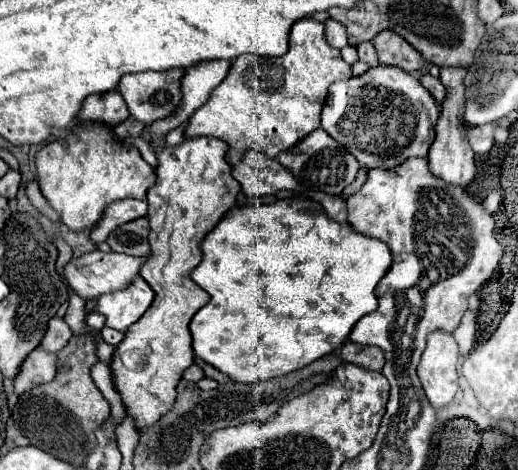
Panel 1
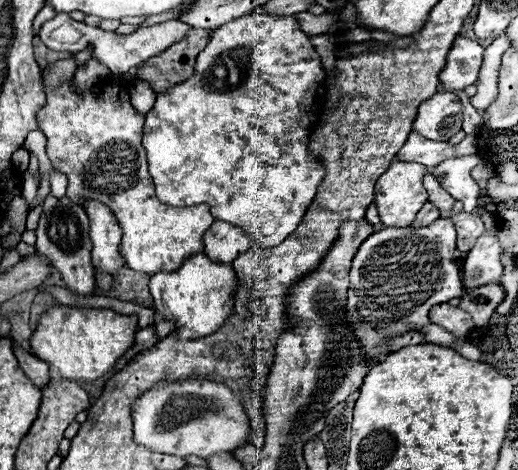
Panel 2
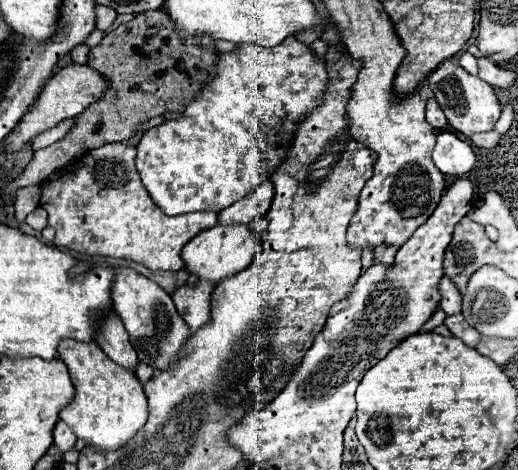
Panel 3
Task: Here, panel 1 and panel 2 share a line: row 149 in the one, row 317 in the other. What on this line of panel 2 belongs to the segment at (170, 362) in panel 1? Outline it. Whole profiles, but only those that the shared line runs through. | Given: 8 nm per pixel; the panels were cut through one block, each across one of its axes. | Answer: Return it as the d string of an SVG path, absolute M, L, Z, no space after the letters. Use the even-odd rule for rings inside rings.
M204 252L186 258L172 272L156 272L150 278L150 294L154 308L164 320L174 320L180 338L200 338L216 332L230 314L234 270L230 264L212 262Z

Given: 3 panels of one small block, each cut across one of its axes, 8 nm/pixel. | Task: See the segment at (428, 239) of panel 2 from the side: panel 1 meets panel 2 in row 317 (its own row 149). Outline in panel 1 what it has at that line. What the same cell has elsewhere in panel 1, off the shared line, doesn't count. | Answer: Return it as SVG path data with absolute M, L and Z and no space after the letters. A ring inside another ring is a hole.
M378 66L362 76L334 82L322 110L322 128L368 168L396 168L412 156L426 156L442 106L408 72Z

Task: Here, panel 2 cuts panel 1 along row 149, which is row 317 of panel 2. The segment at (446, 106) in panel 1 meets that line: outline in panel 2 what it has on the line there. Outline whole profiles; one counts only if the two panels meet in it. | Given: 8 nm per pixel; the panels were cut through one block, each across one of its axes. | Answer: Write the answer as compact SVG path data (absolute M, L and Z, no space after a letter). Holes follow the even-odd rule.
M450 304L434 306L434 310L430 310L430 320L432 320L432 324L442 326L444 330L448 330L454 336L464 336L474 326L468 312L456 308L456 306L450 306Z

